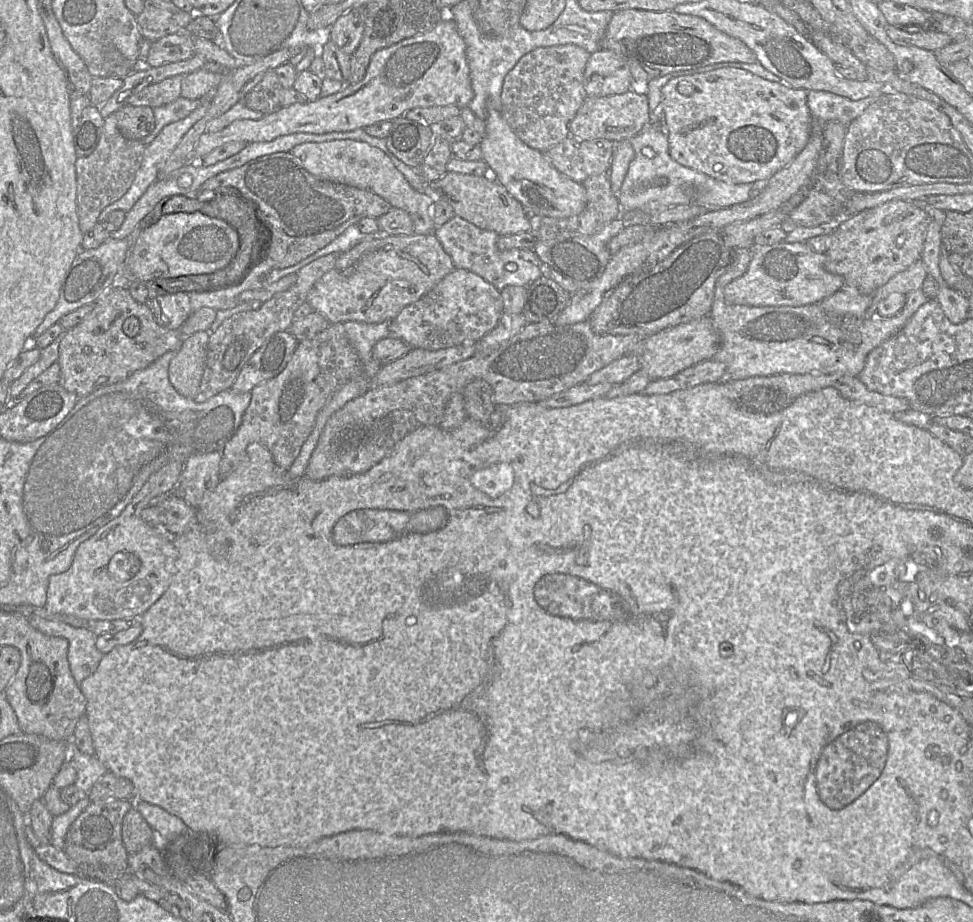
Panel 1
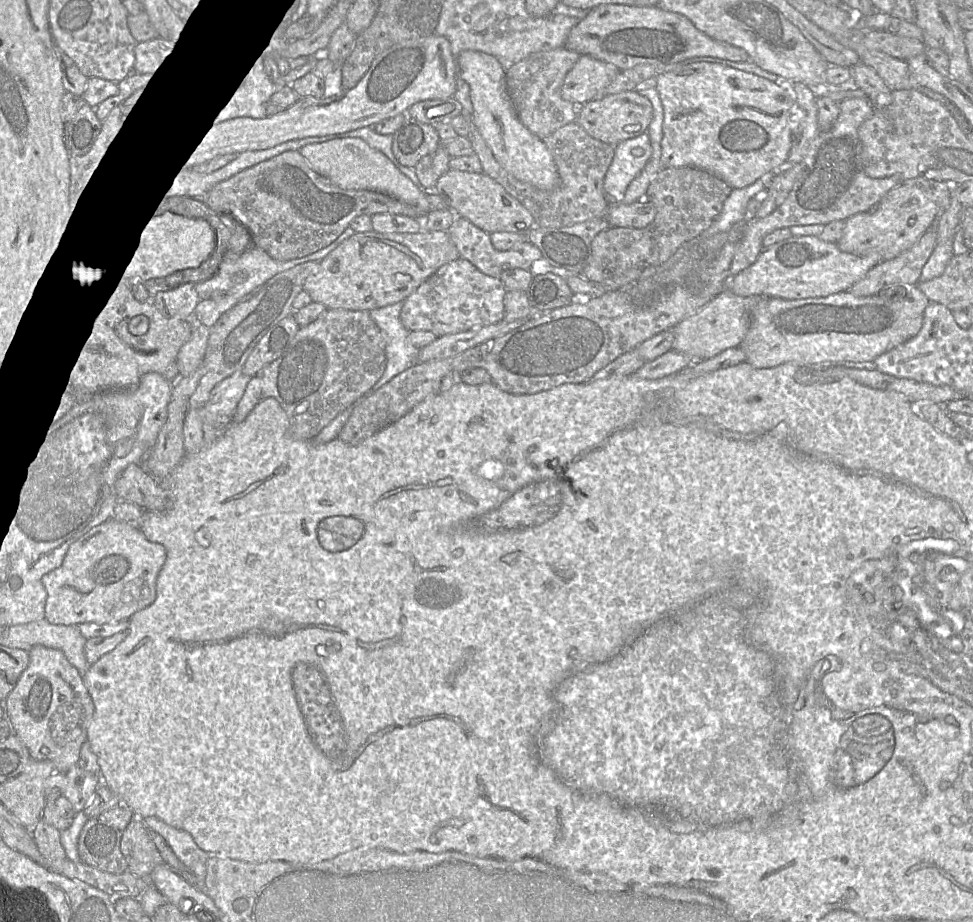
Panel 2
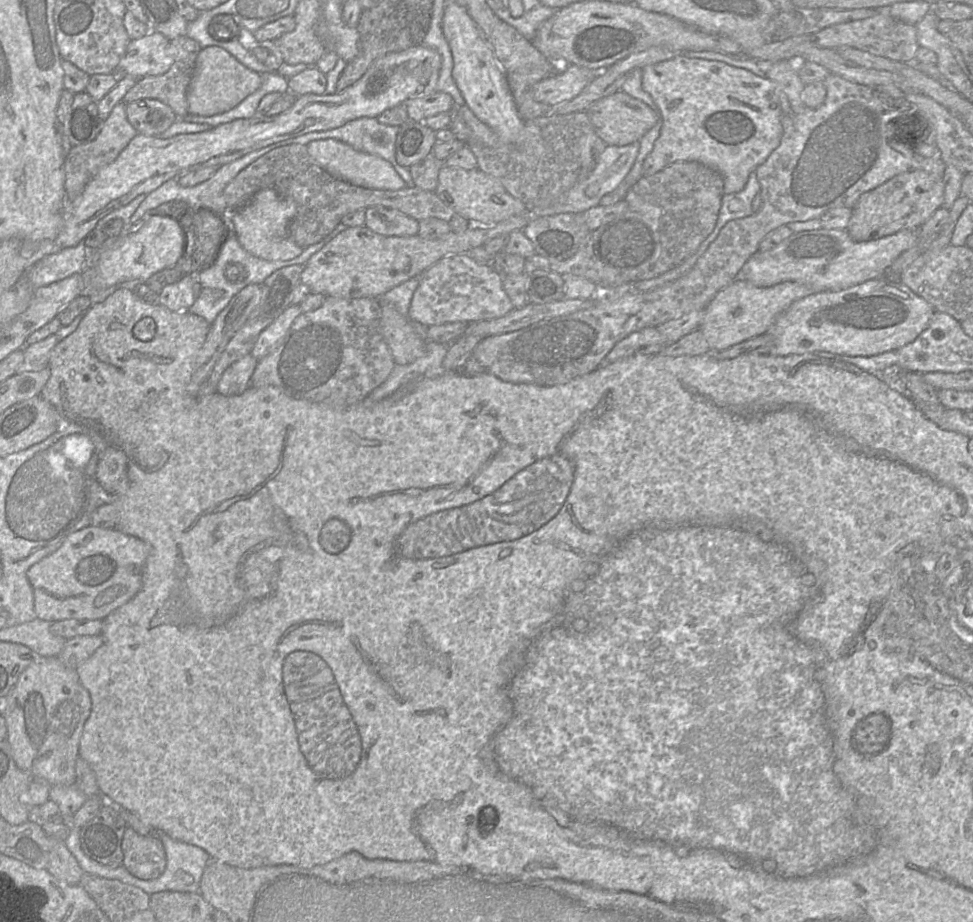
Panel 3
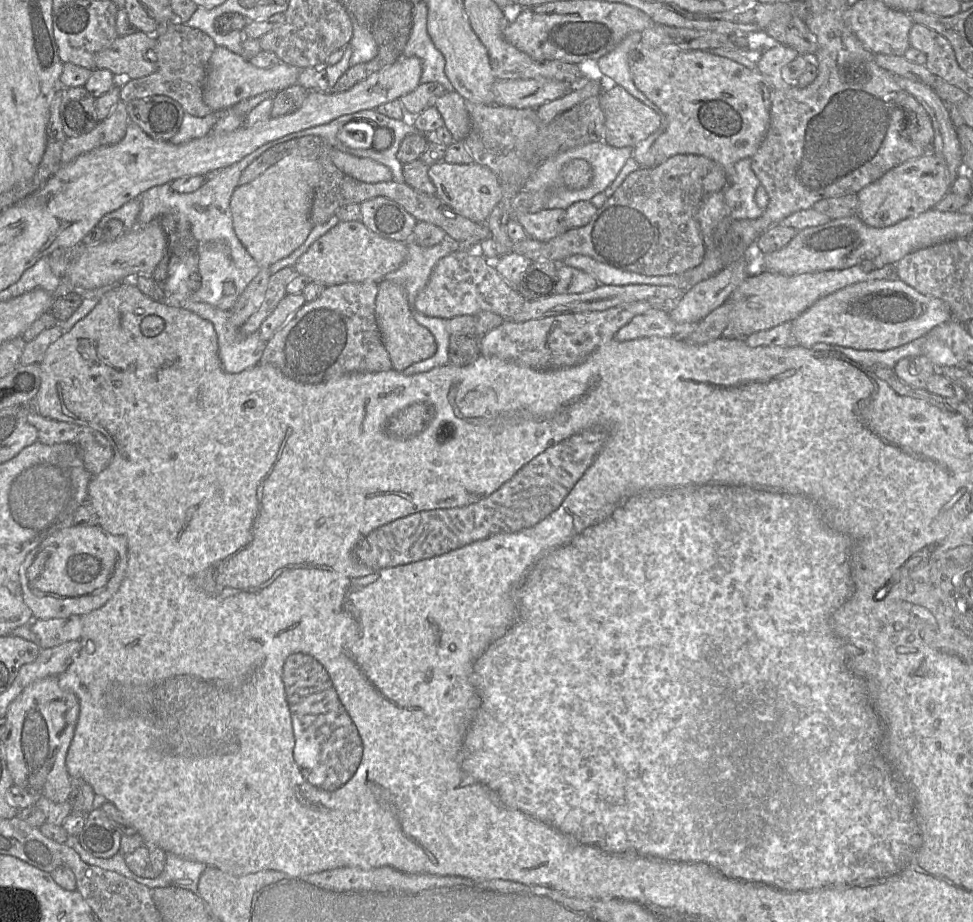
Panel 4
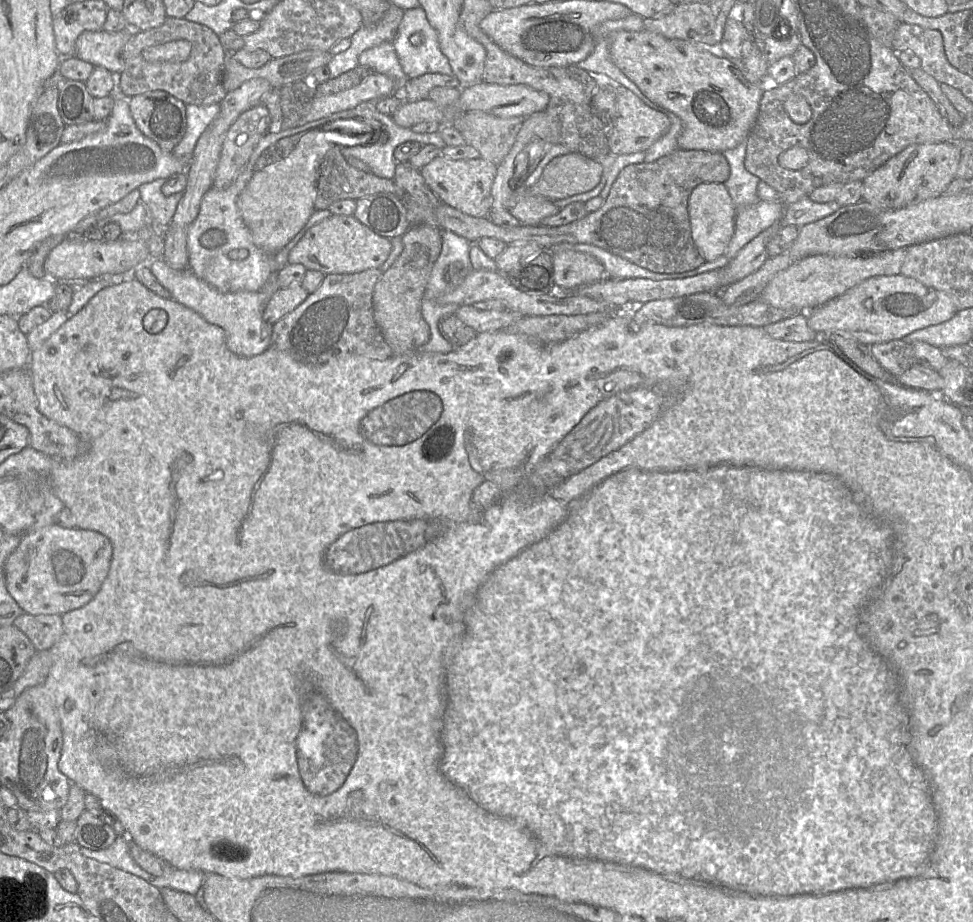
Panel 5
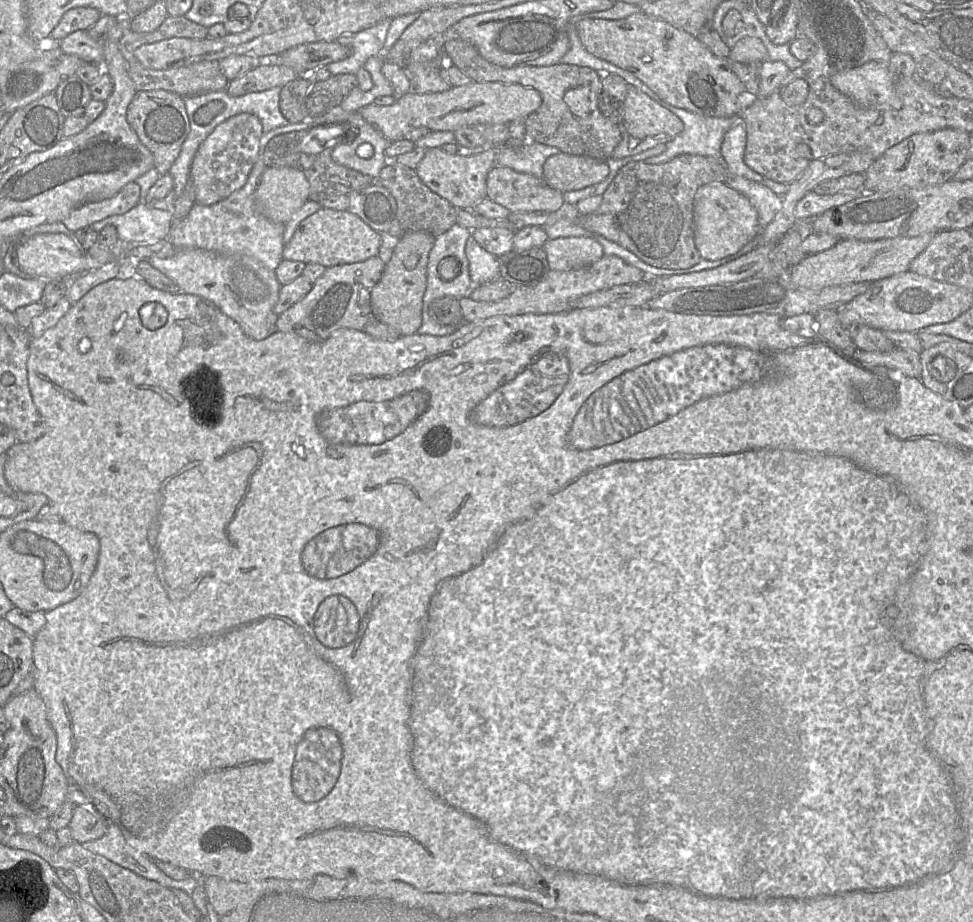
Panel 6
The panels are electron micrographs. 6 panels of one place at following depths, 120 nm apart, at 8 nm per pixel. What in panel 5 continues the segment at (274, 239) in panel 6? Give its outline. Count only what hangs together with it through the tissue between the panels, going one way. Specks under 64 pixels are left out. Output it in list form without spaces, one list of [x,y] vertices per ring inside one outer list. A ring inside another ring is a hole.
[[[261,141],[254,149],[245,169],[230,186],[225,189],[211,186],[206,191],[200,203],[199,213],[187,230],[188,268],[198,278],[214,286],[222,293],[260,291],[273,271],[277,271],[288,264],[289,252],[305,233],[312,226],[332,215],[329,210],[315,210],[304,228],[274,255],[257,247],[237,208],[236,200],[255,172],[255,159],[260,149],[262,149]],[[233,249],[246,249],[248,256],[242,260],[232,260],[228,254]]]

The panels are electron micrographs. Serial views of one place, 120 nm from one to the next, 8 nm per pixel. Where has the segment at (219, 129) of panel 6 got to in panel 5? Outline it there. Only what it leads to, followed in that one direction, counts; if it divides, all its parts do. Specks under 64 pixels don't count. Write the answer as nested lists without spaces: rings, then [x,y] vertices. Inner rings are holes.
[[[263,104],[252,107],[238,117],[226,133],[213,187],[225,189],[236,180],[270,125],[271,117]]]

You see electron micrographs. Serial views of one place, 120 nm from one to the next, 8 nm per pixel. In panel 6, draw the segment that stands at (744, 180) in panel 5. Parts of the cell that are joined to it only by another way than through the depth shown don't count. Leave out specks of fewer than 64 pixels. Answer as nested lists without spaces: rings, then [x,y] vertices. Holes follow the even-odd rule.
[[[736,117],[735,122],[724,134],[721,154],[729,175],[742,176],[746,179],[761,182],[765,178],[752,170],[744,161],[747,134],[742,120]]]

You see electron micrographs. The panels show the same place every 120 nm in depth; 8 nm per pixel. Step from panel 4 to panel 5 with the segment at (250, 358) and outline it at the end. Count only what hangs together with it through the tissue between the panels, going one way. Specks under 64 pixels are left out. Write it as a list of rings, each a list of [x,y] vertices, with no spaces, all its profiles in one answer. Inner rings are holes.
[[[150,259],[148,266],[174,300],[197,312],[207,322],[224,330],[226,345],[234,354],[250,358],[263,353],[271,346],[272,325],[263,319],[265,301],[261,291],[222,293],[198,278],[189,268],[175,270],[163,259]]]

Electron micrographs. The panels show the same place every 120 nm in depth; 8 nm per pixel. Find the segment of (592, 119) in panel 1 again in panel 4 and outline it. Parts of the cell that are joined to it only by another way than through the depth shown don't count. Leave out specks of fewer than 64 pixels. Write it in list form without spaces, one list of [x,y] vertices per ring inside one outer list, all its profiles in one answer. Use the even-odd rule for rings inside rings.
[[[612,82],[605,85],[600,95],[600,107],[605,117],[604,142],[616,148],[632,147],[646,139],[661,126],[660,116],[651,108],[634,98],[624,88]]]

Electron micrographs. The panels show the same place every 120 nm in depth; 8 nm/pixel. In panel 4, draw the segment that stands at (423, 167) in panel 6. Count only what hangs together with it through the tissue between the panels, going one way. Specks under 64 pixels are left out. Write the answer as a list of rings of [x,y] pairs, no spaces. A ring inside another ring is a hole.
[[[445,160],[429,167],[428,175],[436,187],[436,196],[459,214],[478,223],[487,220],[502,198],[498,176],[489,168],[477,163],[451,164]]]

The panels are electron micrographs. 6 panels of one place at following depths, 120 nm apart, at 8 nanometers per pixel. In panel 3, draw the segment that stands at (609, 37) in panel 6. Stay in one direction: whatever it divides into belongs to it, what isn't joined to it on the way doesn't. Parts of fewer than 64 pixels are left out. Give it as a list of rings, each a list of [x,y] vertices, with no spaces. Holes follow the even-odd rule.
[[[677,55],[642,68],[642,88],[659,107],[663,120],[654,148],[643,162],[644,176],[653,175],[677,161],[696,161],[721,174],[724,193],[739,192],[747,184],[750,173],[780,144],[783,126],[779,88],[767,76],[758,76],[720,61]]]

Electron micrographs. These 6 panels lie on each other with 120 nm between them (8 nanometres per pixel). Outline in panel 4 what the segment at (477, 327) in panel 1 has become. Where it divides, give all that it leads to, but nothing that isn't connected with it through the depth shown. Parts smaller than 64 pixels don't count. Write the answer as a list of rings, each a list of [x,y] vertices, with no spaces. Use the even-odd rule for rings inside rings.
[[[461,249],[441,258],[433,268],[426,286],[416,297],[416,310],[426,316],[443,319],[461,315],[476,316],[482,311],[494,312],[504,319],[512,317],[521,310],[527,300],[498,273],[494,261],[486,259],[476,249]]]

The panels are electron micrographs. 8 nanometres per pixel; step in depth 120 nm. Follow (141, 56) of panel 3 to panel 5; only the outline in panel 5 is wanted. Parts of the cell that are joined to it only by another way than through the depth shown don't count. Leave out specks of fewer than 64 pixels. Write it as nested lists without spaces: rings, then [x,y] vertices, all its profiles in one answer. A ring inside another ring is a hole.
[[[132,29],[117,33],[86,31],[77,38],[74,56],[94,67],[103,67],[111,73],[122,73],[125,63],[121,53],[131,35]]]

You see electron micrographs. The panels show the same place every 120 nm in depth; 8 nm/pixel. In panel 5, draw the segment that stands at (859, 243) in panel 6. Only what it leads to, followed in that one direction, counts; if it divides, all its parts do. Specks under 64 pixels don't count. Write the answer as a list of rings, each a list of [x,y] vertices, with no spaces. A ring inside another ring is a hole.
[[[907,247],[864,255],[814,255],[795,261],[776,274],[766,285],[759,298],[790,315],[808,313],[842,295],[858,283],[874,276],[897,275],[901,272]]]

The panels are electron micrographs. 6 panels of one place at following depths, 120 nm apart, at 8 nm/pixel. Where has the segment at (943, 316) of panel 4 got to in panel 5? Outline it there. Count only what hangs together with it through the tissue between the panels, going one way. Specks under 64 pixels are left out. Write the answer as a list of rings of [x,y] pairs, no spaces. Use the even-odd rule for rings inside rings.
[[[899,273],[874,276],[858,283],[842,295],[809,311],[807,321],[819,336],[844,333],[862,344],[872,345],[903,339],[916,330],[945,322],[957,312],[957,305],[946,292]]]

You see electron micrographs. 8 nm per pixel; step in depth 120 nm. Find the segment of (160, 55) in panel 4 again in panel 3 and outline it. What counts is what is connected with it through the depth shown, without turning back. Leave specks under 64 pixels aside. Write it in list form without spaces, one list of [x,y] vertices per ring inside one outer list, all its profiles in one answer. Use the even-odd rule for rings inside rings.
[[[187,35],[179,36],[170,40],[170,44],[174,47],[175,56],[175,60],[170,69],[162,75],[140,78],[125,94],[123,98],[124,103],[127,104],[144,98],[156,99],[168,105],[178,117],[188,115],[186,93],[193,75],[197,56],[202,48],[198,42]]]

